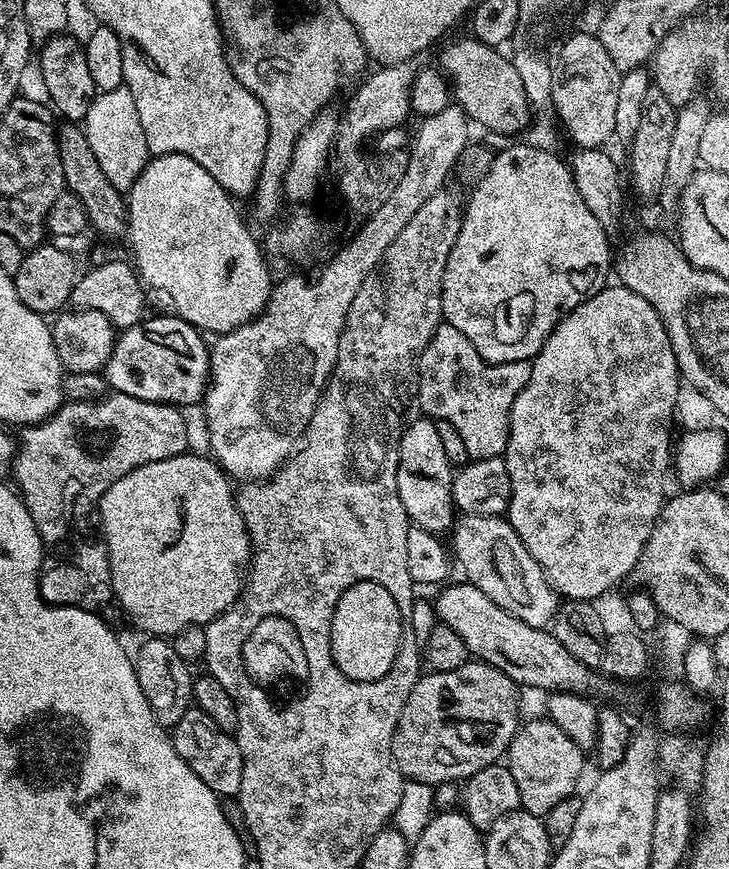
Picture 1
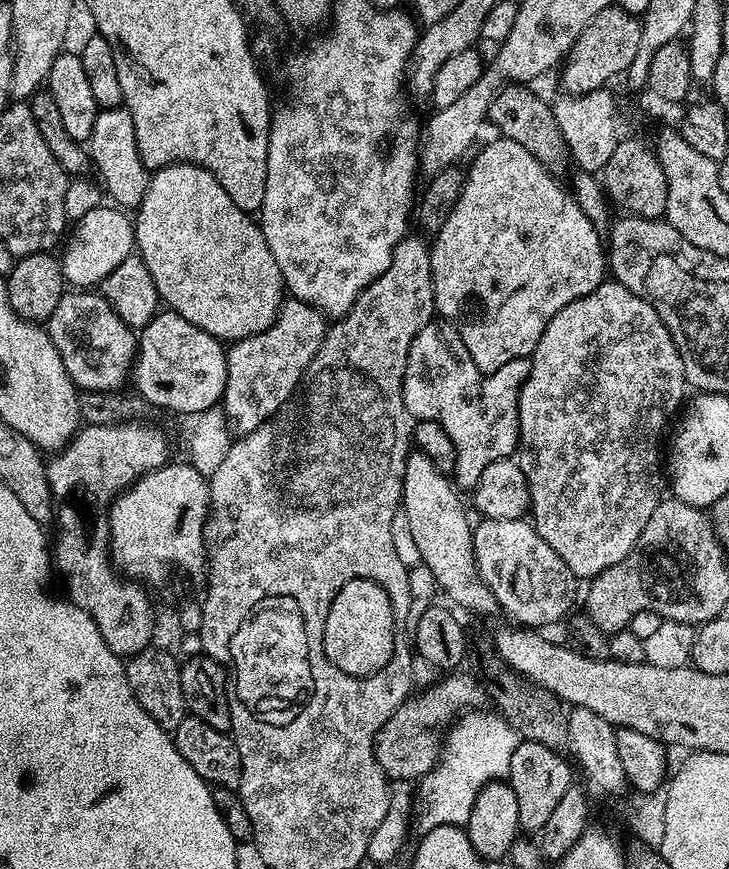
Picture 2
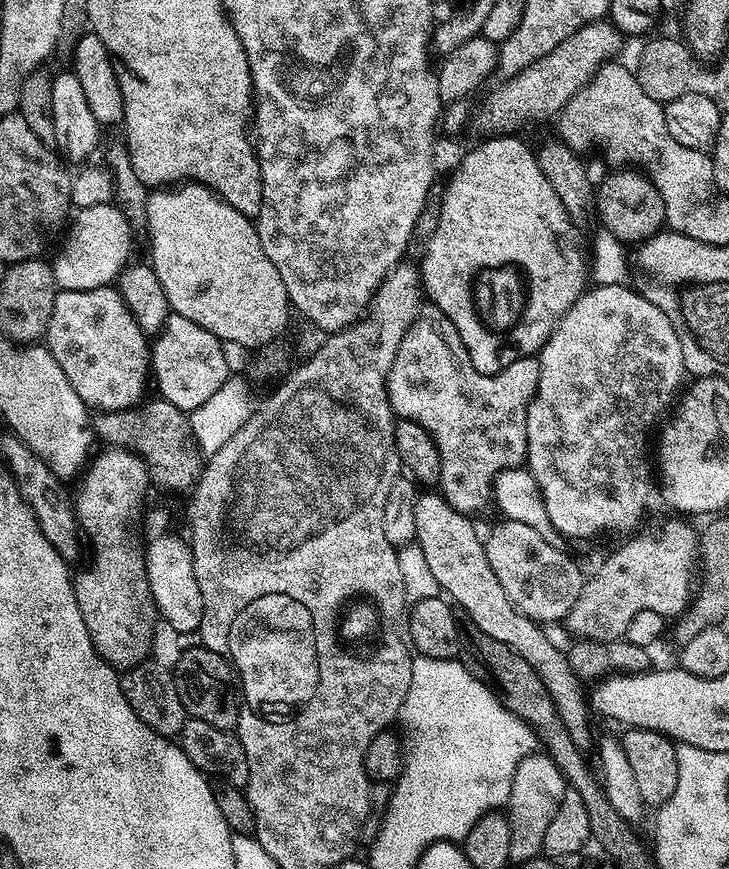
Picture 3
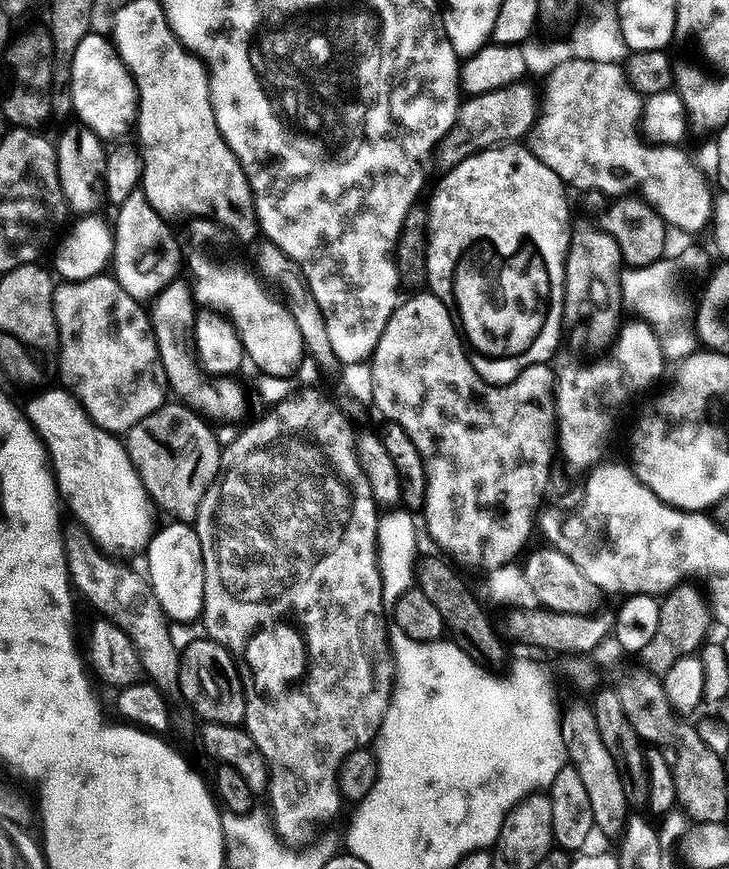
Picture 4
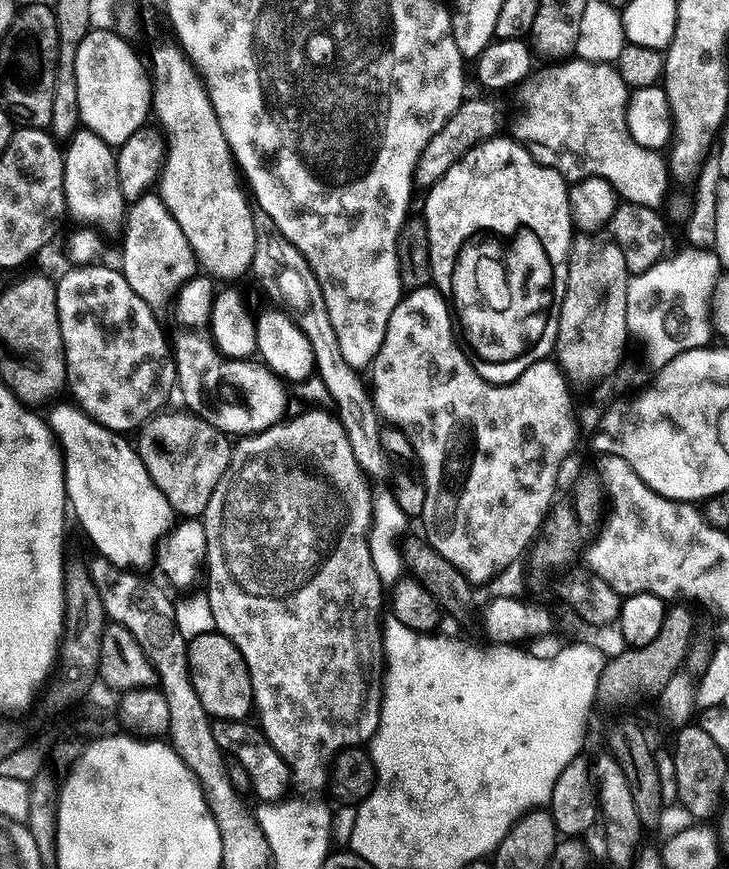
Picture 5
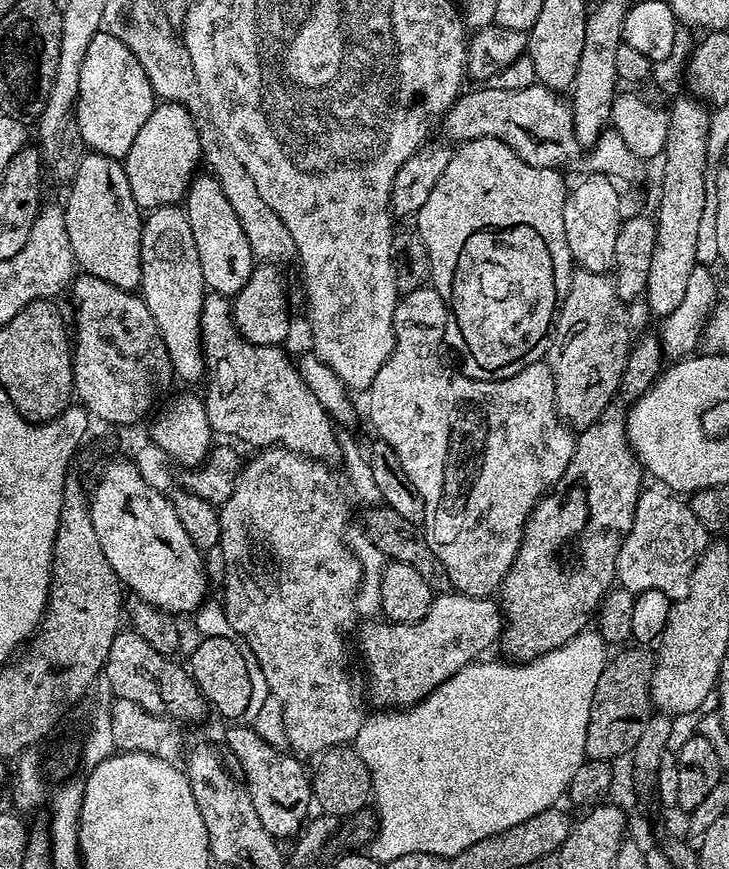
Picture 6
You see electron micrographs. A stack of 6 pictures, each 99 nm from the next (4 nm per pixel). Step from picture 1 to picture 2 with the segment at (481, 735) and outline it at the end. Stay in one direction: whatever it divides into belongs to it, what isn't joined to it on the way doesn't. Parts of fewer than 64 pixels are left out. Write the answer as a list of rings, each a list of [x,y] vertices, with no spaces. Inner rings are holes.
[[[456,670],[445,676],[448,677],[430,685],[425,692],[417,691],[404,700],[402,706],[390,714],[386,726],[378,730],[374,758],[389,781],[419,782],[437,764],[445,735],[457,717],[469,710],[479,709],[483,705],[480,703],[485,703],[486,692],[477,677],[475,680],[467,676],[464,670]]]

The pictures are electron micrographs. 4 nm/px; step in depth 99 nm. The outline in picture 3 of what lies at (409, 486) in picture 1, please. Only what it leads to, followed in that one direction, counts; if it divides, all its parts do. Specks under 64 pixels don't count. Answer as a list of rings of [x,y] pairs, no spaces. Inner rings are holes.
[[[417,495],[414,506],[414,522],[416,523],[415,543],[420,546],[430,571],[437,579],[440,592],[461,613],[465,612],[472,621],[471,627],[482,630],[482,634],[490,634],[498,642],[506,642],[510,650],[522,654],[530,666],[542,678],[546,690],[562,720],[570,738],[581,750],[587,749],[592,740],[592,728],[588,725],[590,700],[586,688],[580,685],[581,677],[572,669],[565,649],[559,648],[537,621],[522,614],[510,602],[506,590],[502,590],[502,582],[498,582],[498,574],[494,574],[490,566],[490,558],[486,558],[484,540],[476,533],[469,517],[450,506],[443,495]]]

